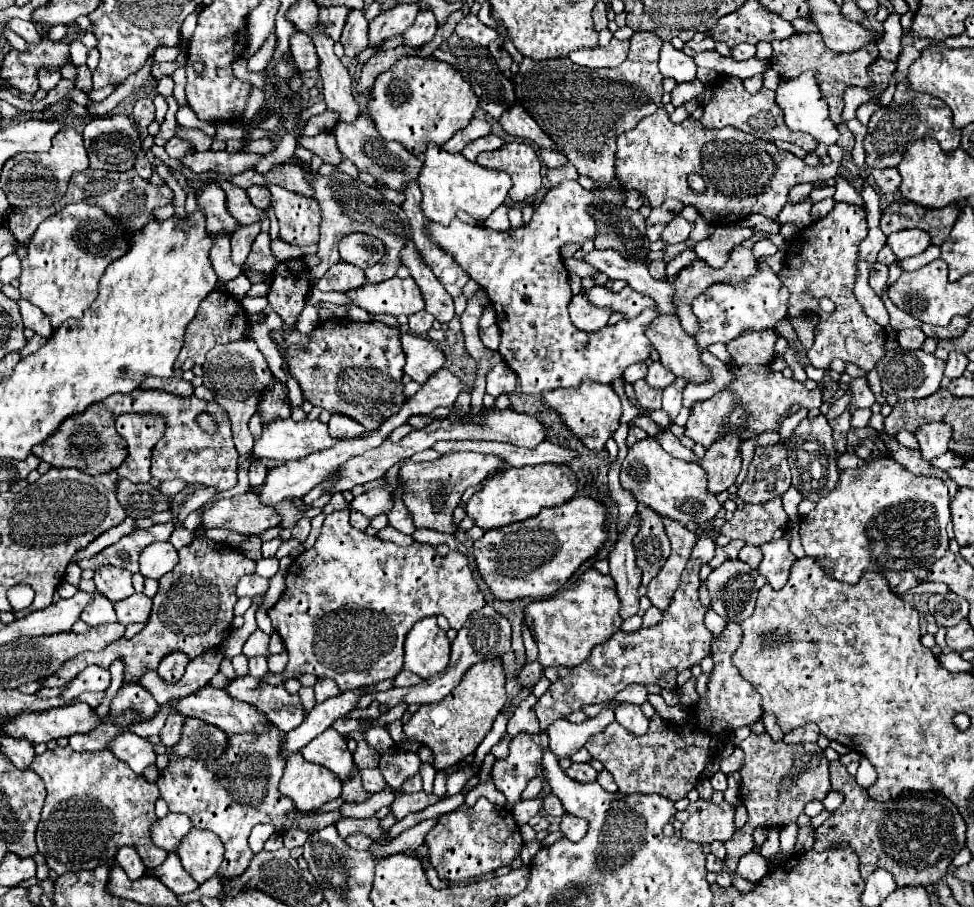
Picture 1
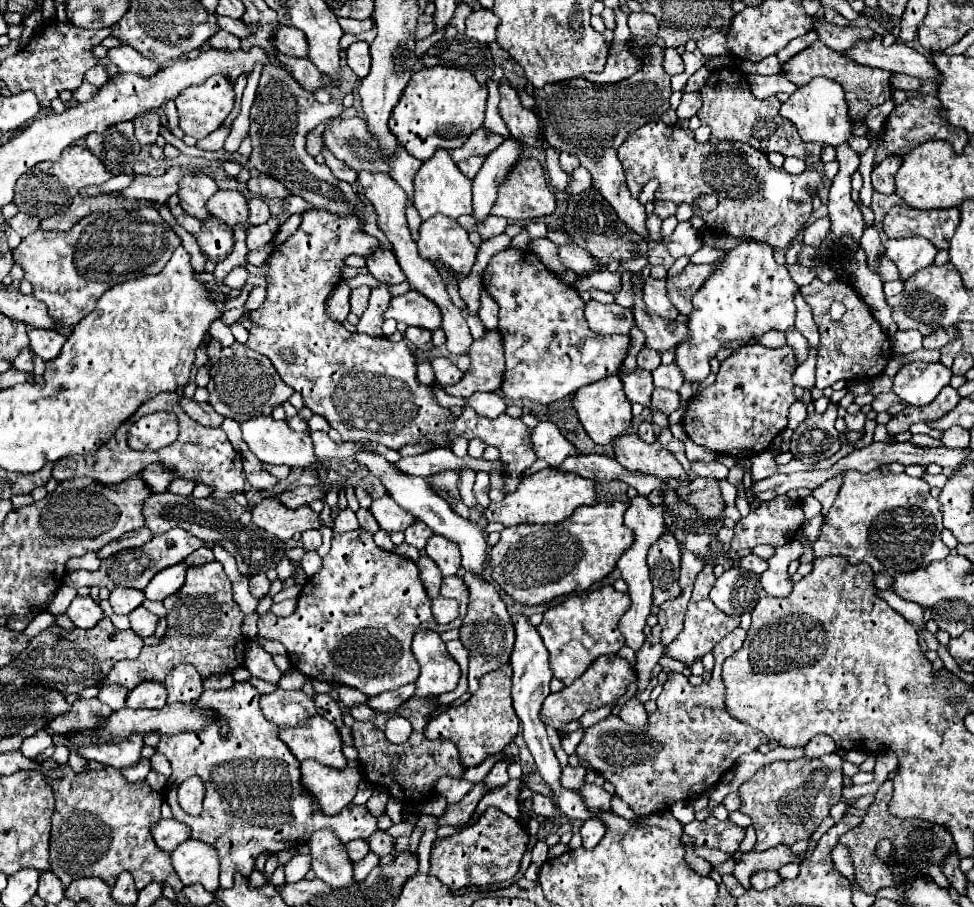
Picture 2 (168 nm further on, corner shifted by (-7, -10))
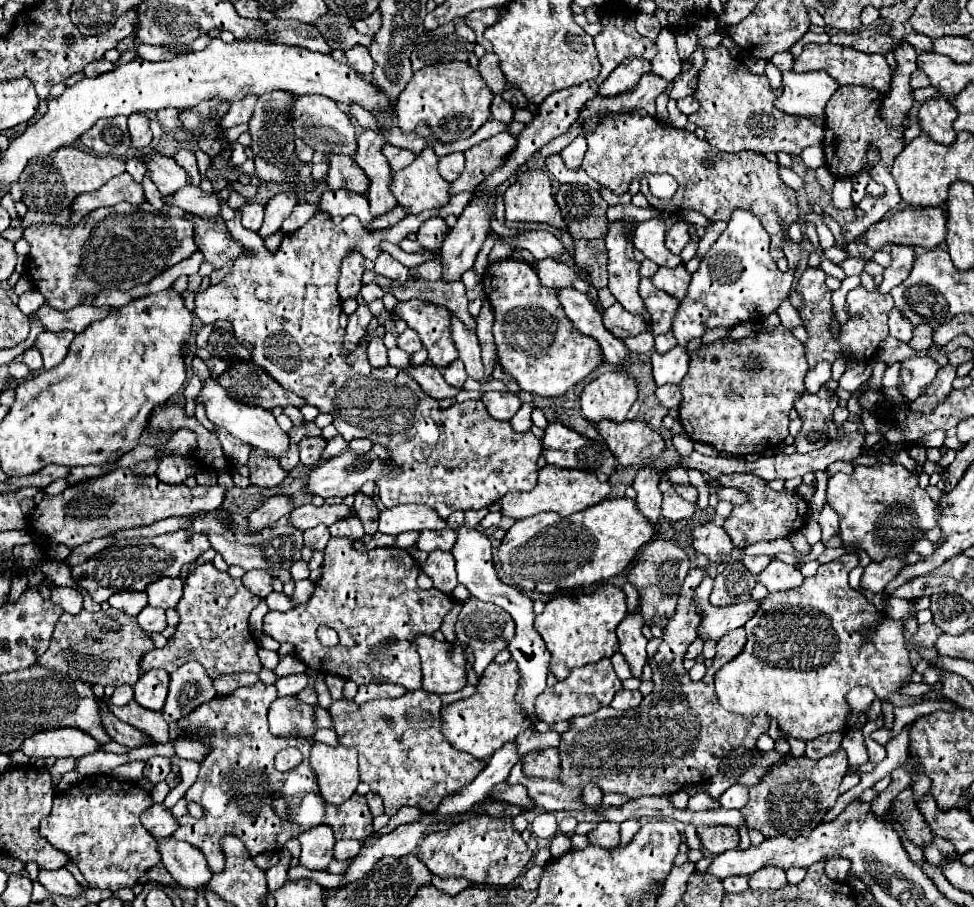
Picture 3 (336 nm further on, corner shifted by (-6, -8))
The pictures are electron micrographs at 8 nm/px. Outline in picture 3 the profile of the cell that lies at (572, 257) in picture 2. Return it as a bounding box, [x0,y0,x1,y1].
[508,231,566,263]

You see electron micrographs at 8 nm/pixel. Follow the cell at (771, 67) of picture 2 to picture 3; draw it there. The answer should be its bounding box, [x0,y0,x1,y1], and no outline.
[770,51,794,71]

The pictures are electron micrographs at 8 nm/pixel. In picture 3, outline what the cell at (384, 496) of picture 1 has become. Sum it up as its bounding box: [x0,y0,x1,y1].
[378,505,446,535]

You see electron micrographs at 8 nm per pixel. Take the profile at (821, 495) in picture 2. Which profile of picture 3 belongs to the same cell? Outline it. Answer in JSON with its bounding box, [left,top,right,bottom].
[818,503,840,547]

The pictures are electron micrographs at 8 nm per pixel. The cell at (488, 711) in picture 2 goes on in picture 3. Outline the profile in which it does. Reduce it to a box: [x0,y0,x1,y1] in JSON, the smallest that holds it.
[440,661,528,761]

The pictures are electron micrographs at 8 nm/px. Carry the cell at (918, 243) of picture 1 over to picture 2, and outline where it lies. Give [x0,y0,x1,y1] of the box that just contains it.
[883,239,937,281]

